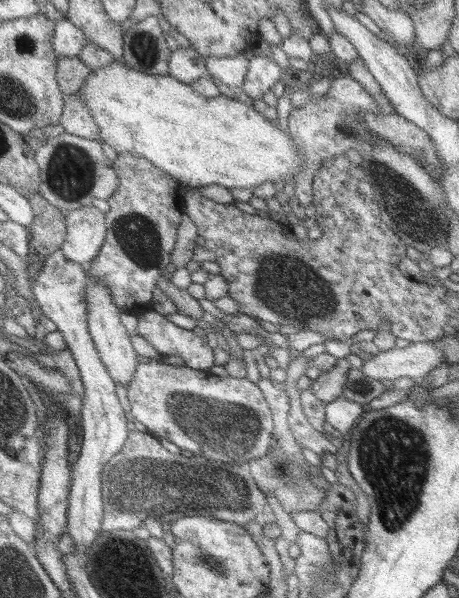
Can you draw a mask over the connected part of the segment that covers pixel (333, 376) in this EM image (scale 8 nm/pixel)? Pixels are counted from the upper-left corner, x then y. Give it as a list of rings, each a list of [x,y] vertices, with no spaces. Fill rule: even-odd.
[[[338,358],[330,371],[321,372],[320,376],[312,379],[309,388],[315,397],[325,404],[342,397],[346,375],[351,364],[346,358]]]

